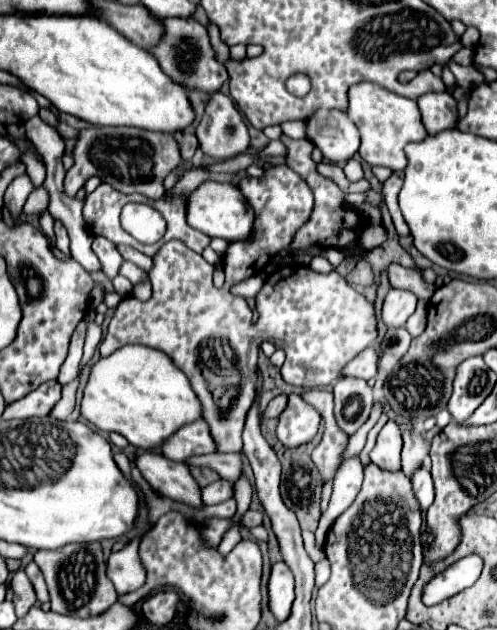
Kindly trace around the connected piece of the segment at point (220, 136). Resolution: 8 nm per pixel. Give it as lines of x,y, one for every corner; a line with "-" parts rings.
215,92
195,130
203,154
215,160
231,160
249,148
249,132
233,100

